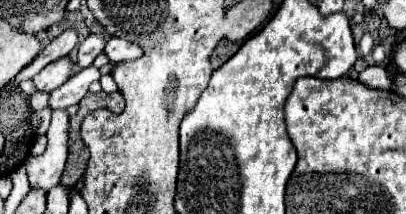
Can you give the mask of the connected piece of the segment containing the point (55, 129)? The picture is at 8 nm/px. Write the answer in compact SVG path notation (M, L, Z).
M66 109L52 111L46 151L40 157L26 159L30 187L40 187L44 191L50 191L56 183L60 183L64 163L68 159L68 133L70 133L68 111Z

